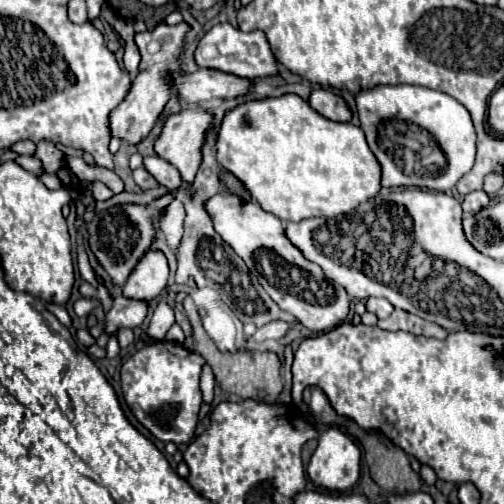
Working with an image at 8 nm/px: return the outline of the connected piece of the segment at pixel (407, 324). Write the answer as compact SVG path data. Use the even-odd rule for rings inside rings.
M394 310L388 318L378 320L378 328L382 330L404 330L404 332L414 332L422 336L432 336L432 338L446 338L448 330L442 326L428 322L416 314L410 314L406 310Z

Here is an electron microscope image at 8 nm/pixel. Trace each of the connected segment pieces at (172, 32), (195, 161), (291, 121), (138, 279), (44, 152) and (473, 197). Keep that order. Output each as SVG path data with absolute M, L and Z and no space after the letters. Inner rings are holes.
M182 22L178 26L160 24L152 32L134 34L134 42L142 54L142 62L140 62L140 68L134 78L130 94L116 110L110 112L110 136L112 138L120 138L120 142L136 146L150 134L150 130L154 128L156 120L160 118L160 114L164 110L164 104L168 102L168 98L172 94L170 84L166 80L166 72L168 72L168 66L180 58L186 32L188 32L188 26Z
M202 108L182 110L170 116L154 144L156 154L180 172L182 184L192 184L200 164L200 148L210 124L210 116Z
M296 94L248 100L230 108L216 130L214 150L218 164L234 174L266 212L288 222L346 214L358 204L374 198L380 190L378 160L374 160L362 130L350 122L326 120Z
M148 252L124 284L124 296L140 302L152 302L168 282L168 264L162 252Z
M46 140L38 142L38 152L34 156L42 160L46 172L56 172L62 168L62 156L64 154L54 146L54 142L46 142Z
M483 190L473 191L467 194L462 203L464 212L479 212L490 203L489 196Z

